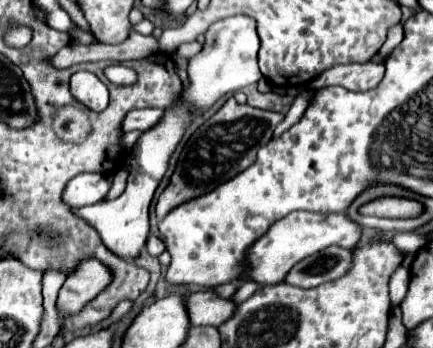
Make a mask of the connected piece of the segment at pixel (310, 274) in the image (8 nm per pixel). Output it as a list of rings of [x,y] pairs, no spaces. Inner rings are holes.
[[[328,246],[326,250],[312,254],[288,272],[288,284],[300,288],[316,288],[324,282],[332,282],[342,278],[352,268],[352,250],[340,246]]]

